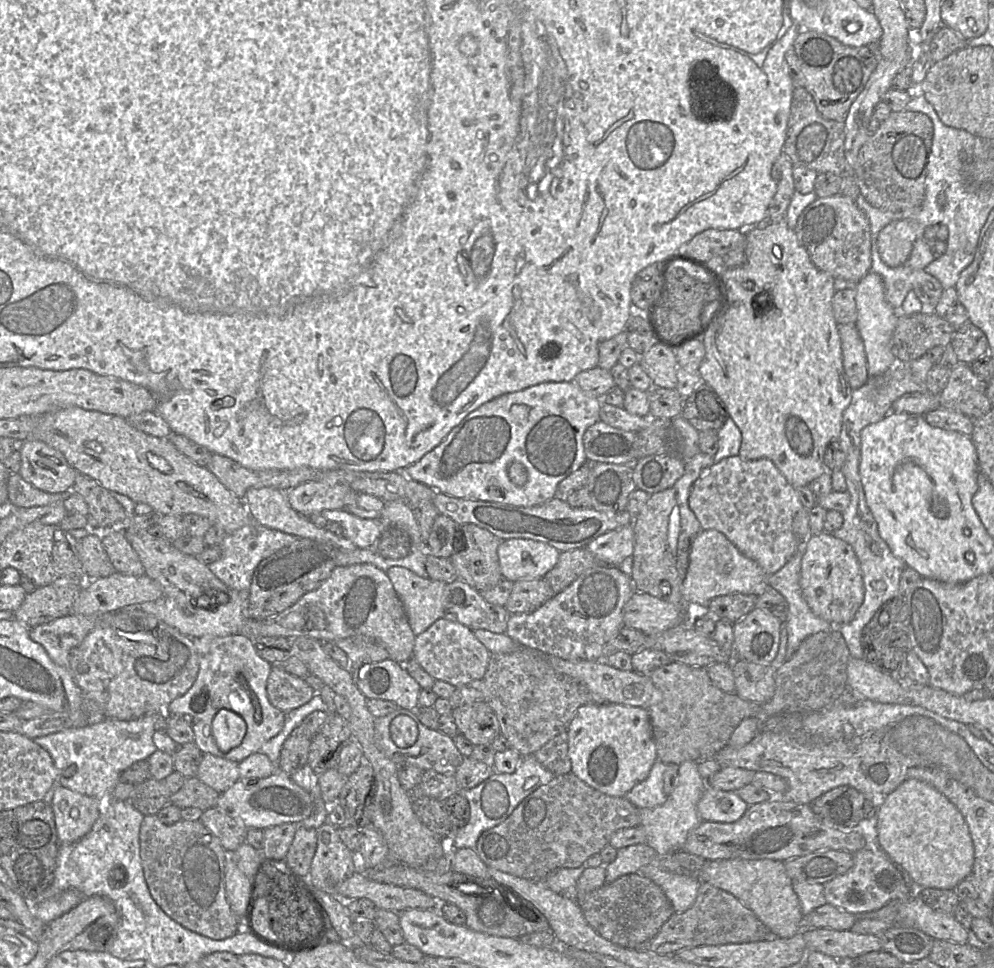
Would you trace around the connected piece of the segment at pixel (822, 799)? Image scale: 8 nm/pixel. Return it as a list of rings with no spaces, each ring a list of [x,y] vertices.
[[[839,786],[822,794],[809,806],[827,826],[849,832],[864,818],[864,800],[864,794],[857,789]]]

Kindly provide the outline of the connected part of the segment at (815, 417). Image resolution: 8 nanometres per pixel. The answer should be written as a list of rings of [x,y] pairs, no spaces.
[[[784,217],[775,225],[763,229],[752,227],[744,231],[746,236],[744,248],[746,262],[740,267],[727,268],[722,273],[727,288],[728,304],[703,337],[705,356],[700,363],[698,373],[702,381],[710,385],[720,396],[728,414],[741,431],[742,440],[739,457],[743,460],[760,458],[771,460],[795,489],[808,486],[811,481],[829,471],[823,463],[823,455],[827,445],[831,441],[837,440],[840,435],[843,412],[851,401],[852,388],[844,372],[841,340],[832,308],[832,298],[835,293],[834,278],[815,267],[806,249],[799,242],[794,229],[788,227],[786,220]]]

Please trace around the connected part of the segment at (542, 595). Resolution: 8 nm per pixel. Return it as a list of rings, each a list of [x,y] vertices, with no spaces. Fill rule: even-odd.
[[[543,578],[519,580],[513,584],[505,608],[510,614],[529,613],[555,595],[551,586]]]

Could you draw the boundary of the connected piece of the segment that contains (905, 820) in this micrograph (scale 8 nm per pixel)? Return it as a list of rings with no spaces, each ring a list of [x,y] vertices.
[[[918,779],[901,783],[877,809],[877,842],[891,861],[910,876],[916,888],[954,889],[972,872],[974,847],[963,815],[944,794]]]

